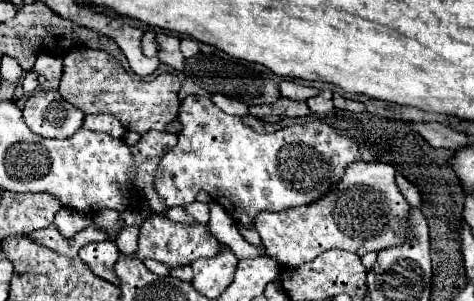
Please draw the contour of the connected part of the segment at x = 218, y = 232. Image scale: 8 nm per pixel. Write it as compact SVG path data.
M210 202L210 222L208 222L210 234L216 236L218 242L226 244L240 260L242 258L258 258L262 256L262 250L250 242L246 242L240 232L234 226L232 216L218 204L218 202Z

